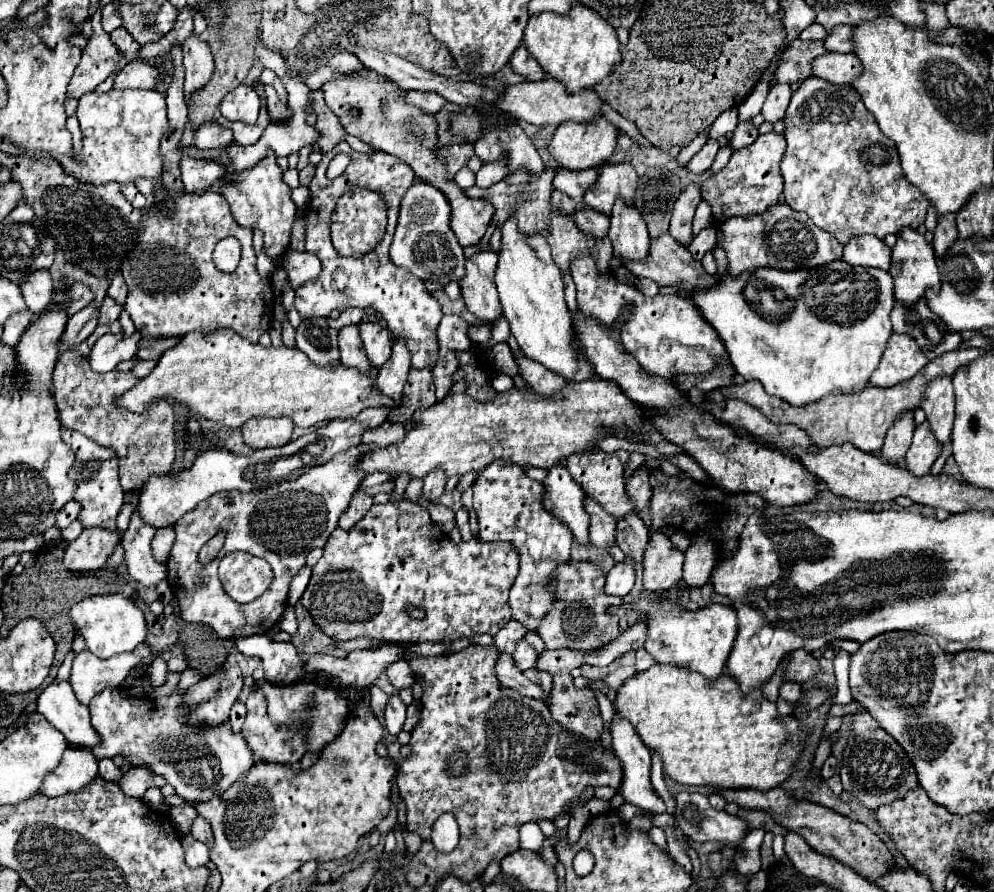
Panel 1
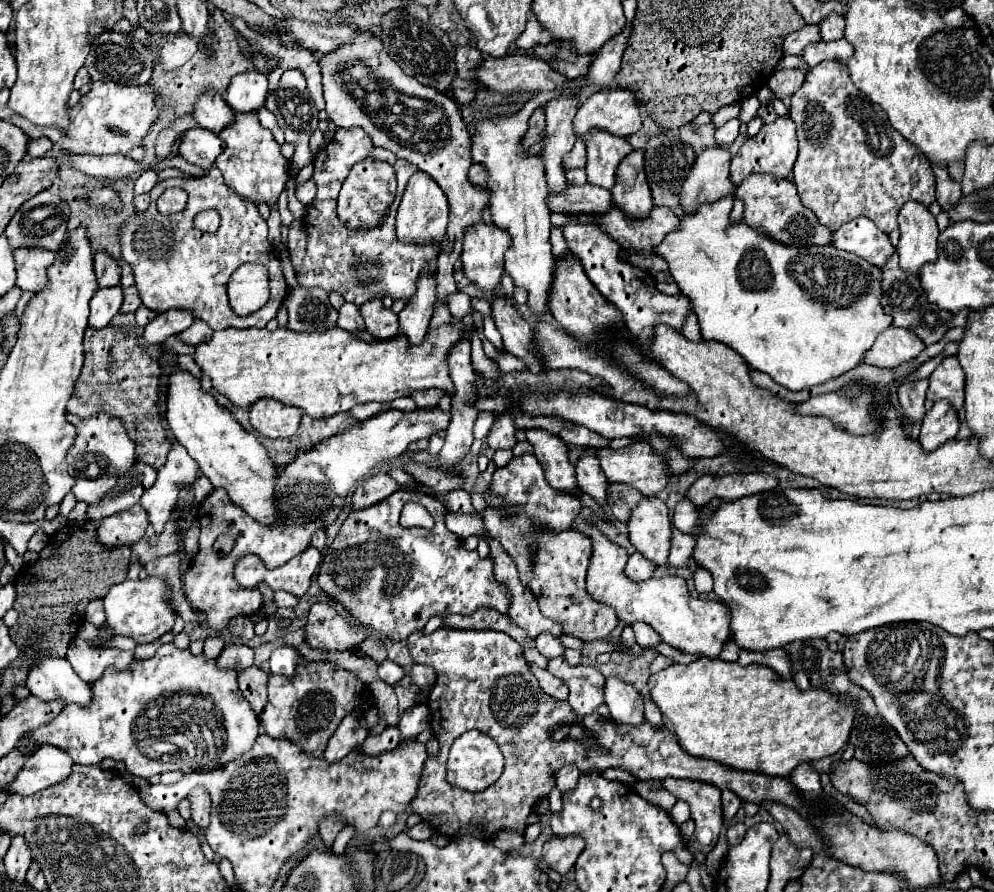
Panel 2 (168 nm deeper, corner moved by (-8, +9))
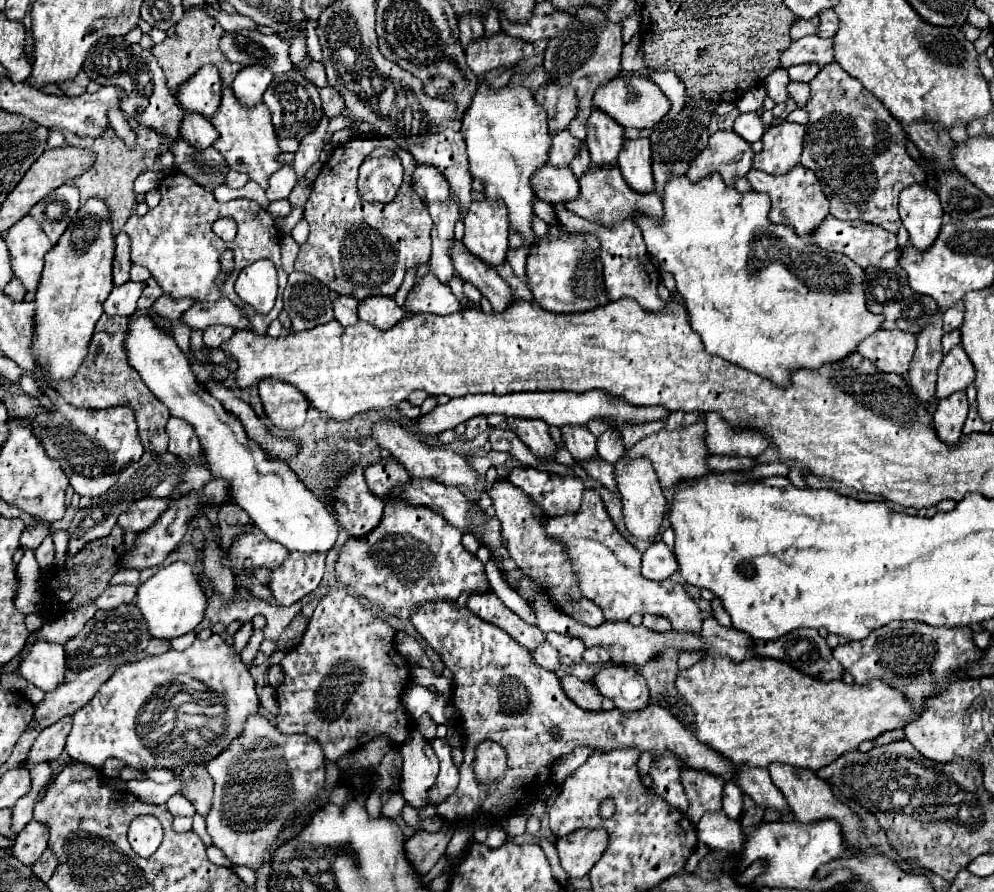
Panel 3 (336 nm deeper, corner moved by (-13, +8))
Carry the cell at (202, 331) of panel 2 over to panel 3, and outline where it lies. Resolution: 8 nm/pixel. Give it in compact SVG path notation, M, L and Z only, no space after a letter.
M210 326L204 330L204 344L208 348L218 348L222 342L232 338L236 330L232 326Z

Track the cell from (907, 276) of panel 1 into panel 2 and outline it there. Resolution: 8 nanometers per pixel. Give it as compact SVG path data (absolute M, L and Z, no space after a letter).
M909 201L899 209L901 239L897 253L901 257L901 269L917 273L925 263L937 257L937 221L925 205Z

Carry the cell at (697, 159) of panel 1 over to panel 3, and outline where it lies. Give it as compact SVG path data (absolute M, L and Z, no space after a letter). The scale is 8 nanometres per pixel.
M740 114L736 118L732 130L736 134L740 134L740 138L744 138L750 144L760 140L760 136L764 134L764 126L762 126L762 120L758 114Z

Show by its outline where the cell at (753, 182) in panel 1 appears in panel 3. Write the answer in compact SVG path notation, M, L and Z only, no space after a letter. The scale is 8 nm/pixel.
M782 122L770 126L762 136L762 152L754 154L752 168L768 174L784 174L800 162L804 126Z

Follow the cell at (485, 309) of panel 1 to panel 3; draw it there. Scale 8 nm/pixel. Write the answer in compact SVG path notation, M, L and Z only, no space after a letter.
M488 200L472 202L464 222L464 246L488 266L500 266L508 252L508 212L504 206L492 206Z

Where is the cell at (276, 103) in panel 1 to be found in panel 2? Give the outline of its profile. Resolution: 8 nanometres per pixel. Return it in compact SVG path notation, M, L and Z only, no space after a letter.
M297 69L283 73L283 77L279 81L279 89L275 89L267 95L265 107L277 117L279 127L285 131L285 141L295 145L295 155L291 161L295 161L299 165L299 169L309 165L313 161L313 153L309 151L309 137L317 129L319 109L315 107L315 103L311 101L311 95L307 93L307 83L305 83L303 73L299 73Z

